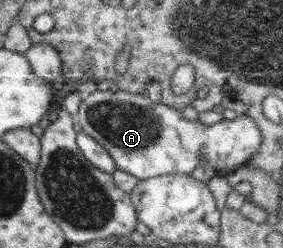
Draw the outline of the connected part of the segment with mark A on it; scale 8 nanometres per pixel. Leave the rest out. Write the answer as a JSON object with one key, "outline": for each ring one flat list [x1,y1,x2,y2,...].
{"outline":[[119,88,115,92,95,90,83,96,77,113,77,121,84,133,101,143,111,154,118,165,118,170,125,171,139,180,147,180,170,174,191,175,197,170,199,161,205,158,216,174,226,176,233,172,235,165,247,163,262,144,262,135,258,124,244,114,237,115,232,120,223,118,219,123,205,125,200,119,190,121,181,115,181,110,166,103,154,103,142,93,128,92]]}

